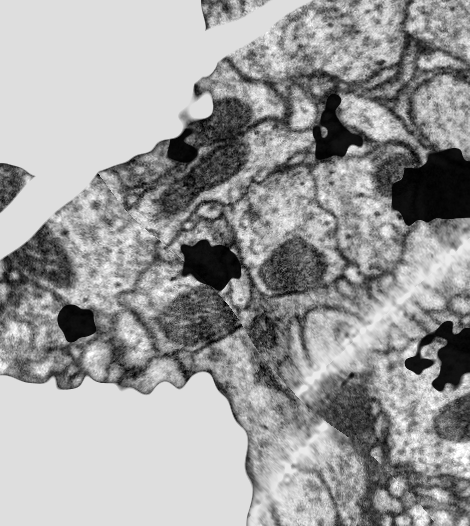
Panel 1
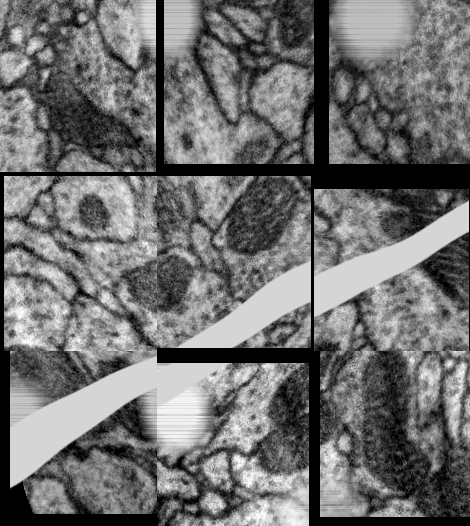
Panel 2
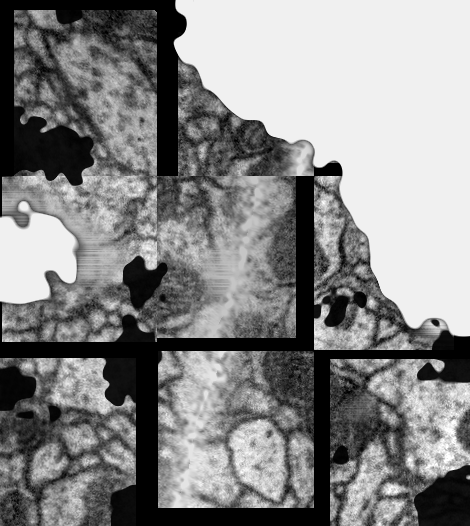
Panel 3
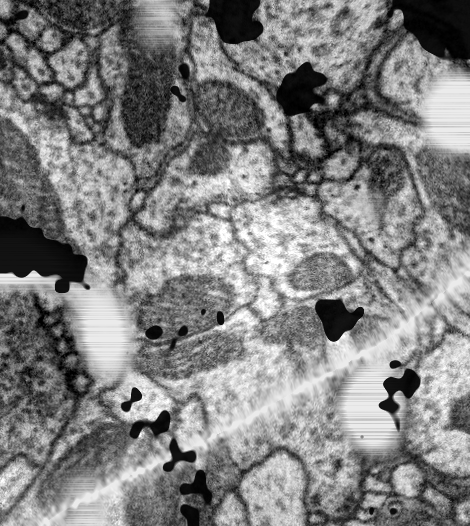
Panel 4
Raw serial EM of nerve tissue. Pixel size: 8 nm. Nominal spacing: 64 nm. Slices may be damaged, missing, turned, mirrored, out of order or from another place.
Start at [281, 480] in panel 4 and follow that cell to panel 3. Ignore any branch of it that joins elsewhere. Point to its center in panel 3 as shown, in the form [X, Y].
[259, 448]

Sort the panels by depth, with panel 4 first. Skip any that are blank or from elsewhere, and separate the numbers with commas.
4, 2, 1, 3

